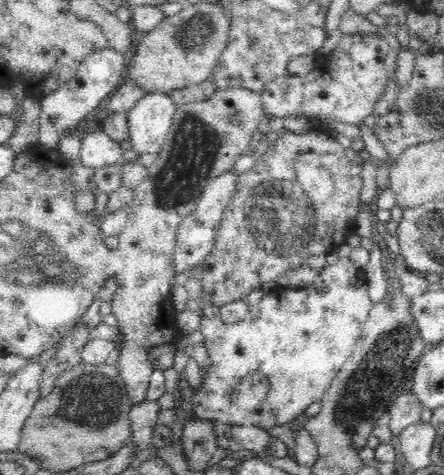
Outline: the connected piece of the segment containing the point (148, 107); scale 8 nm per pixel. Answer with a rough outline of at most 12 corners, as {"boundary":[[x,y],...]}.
{"boundary":[[146,94],[129,112],[138,153],[158,153],[173,131],[171,95]]}

